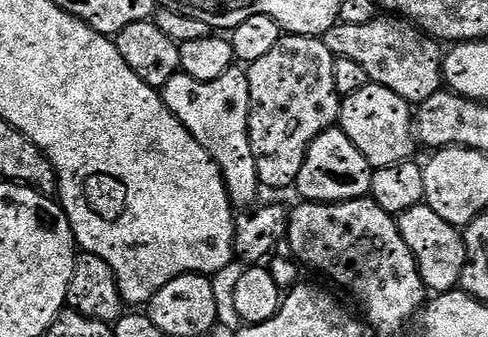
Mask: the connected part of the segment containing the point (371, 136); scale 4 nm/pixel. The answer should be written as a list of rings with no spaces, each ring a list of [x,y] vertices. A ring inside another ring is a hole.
[[[372,84],[361,88],[361,92],[353,92],[353,96],[343,98],[337,126],[345,132],[345,136],[349,136],[349,140],[353,140],[372,168],[395,166],[398,162],[416,157],[417,135],[412,103],[384,86]]]

